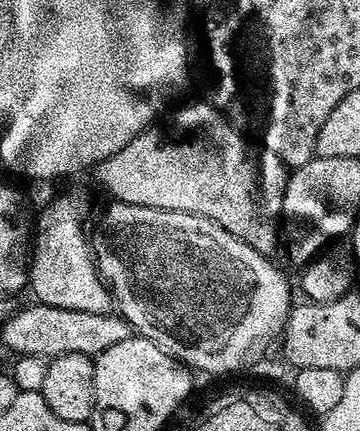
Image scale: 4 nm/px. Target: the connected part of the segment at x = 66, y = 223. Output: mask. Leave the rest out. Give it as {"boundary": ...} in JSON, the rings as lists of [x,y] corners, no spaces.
{"boundary":[[[61,196],[53,200],[41,212],[37,224],[35,220],[35,235],[31,240],[31,263],[29,266],[28,287],[40,303],[47,306],[59,306],[63,310],[83,310],[89,314],[103,314],[110,311],[111,293],[105,287],[105,281],[97,273],[97,261],[93,258],[90,237],[87,228],[81,225],[81,212],[77,209],[77,200],[73,196]]]}

